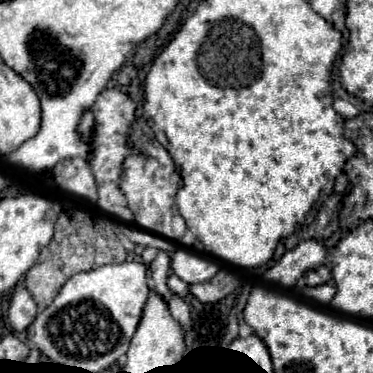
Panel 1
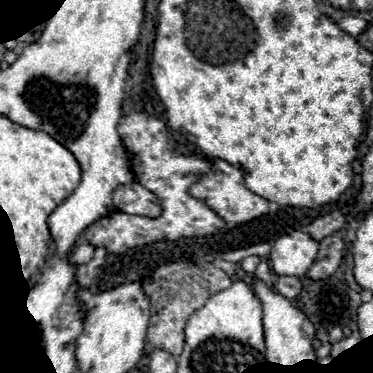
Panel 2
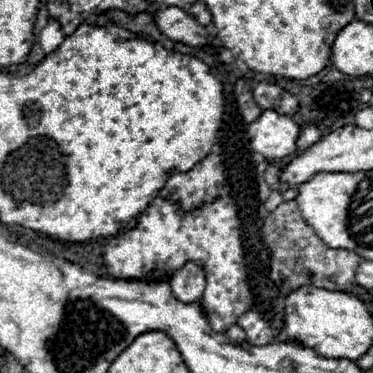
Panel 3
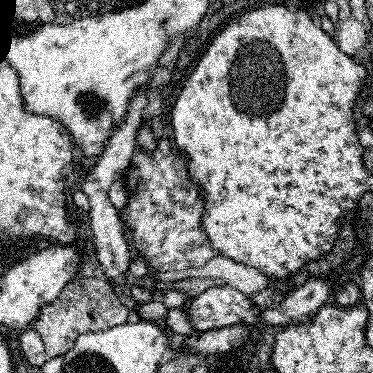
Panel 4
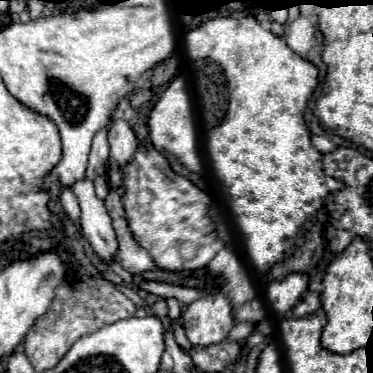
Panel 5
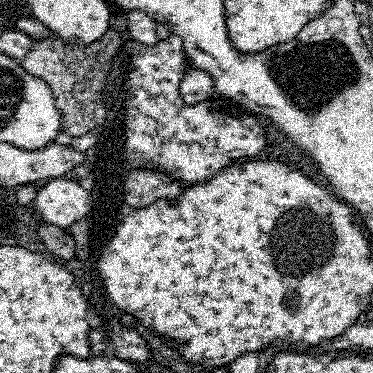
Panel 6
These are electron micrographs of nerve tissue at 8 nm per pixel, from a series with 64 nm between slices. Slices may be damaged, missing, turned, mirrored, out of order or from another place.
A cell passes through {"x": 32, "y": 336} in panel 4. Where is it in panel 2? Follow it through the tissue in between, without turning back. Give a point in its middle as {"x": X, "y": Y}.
{"x": 164, "y": 367}

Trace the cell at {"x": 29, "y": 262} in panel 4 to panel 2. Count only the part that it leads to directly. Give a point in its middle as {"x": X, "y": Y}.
{"x": 111, "y": 343}

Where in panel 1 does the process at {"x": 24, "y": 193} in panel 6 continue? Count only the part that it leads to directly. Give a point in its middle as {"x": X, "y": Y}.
{"x": 178, "y": 287}

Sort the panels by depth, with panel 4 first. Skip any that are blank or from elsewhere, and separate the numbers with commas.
4, 5, 1, 2, 3, 6

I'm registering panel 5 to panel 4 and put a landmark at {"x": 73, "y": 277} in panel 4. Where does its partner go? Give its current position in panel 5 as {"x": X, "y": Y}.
{"x": 63, "y": 280}

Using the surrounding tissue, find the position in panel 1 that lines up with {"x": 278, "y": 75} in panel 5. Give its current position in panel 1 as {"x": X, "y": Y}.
{"x": 304, "y": 34}

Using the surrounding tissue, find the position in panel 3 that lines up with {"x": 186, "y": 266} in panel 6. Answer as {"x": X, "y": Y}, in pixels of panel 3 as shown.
{"x": 140, "y": 112}

